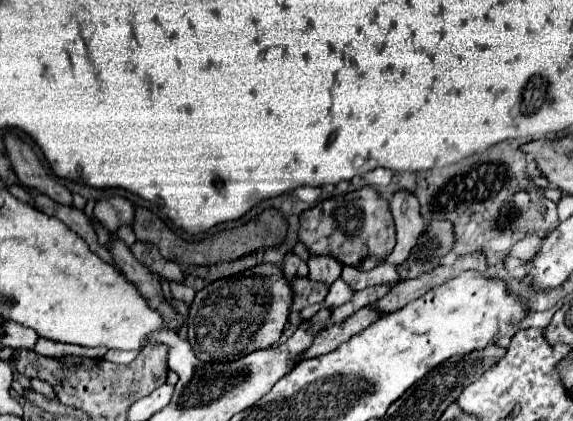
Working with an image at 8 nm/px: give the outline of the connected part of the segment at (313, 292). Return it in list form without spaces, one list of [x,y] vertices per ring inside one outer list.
[[[295,277],[295,281],[291,281],[291,283],[293,283],[291,287],[295,293],[295,299],[293,299],[295,311],[301,311],[313,303],[321,303],[329,291],[329,287],[325,283],[311,281],[309,277]]]

